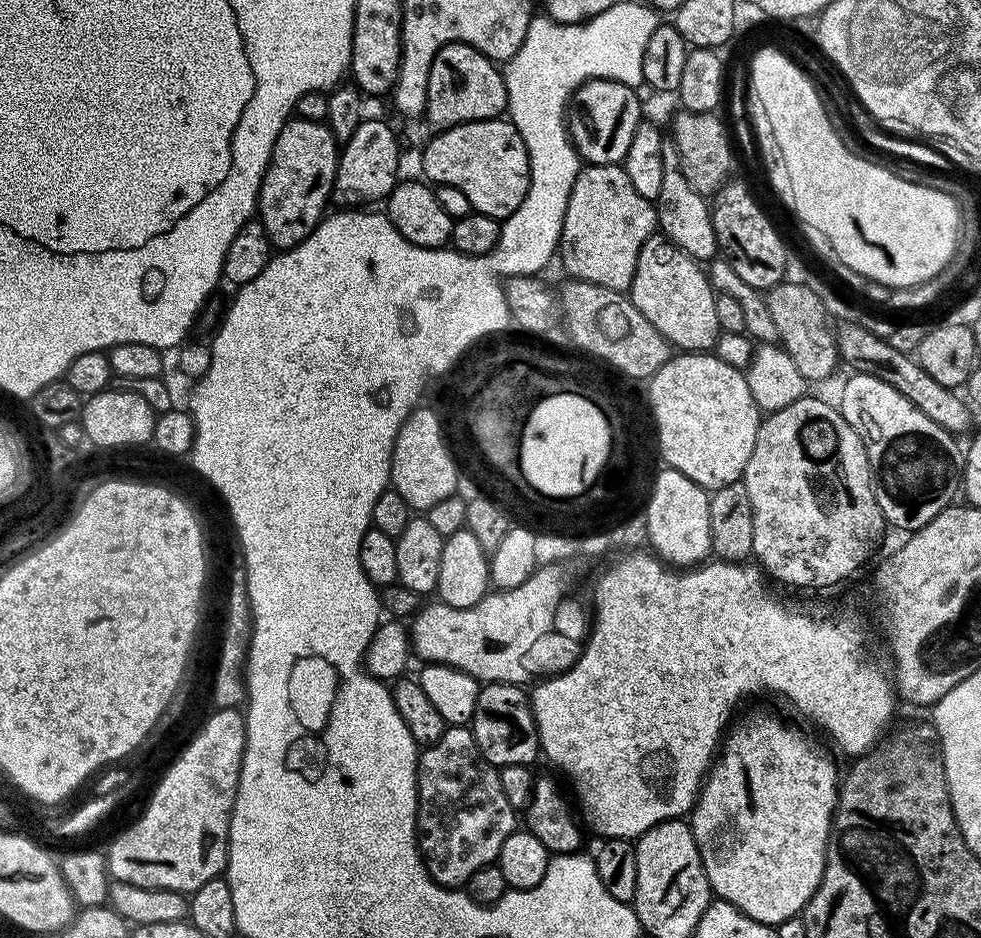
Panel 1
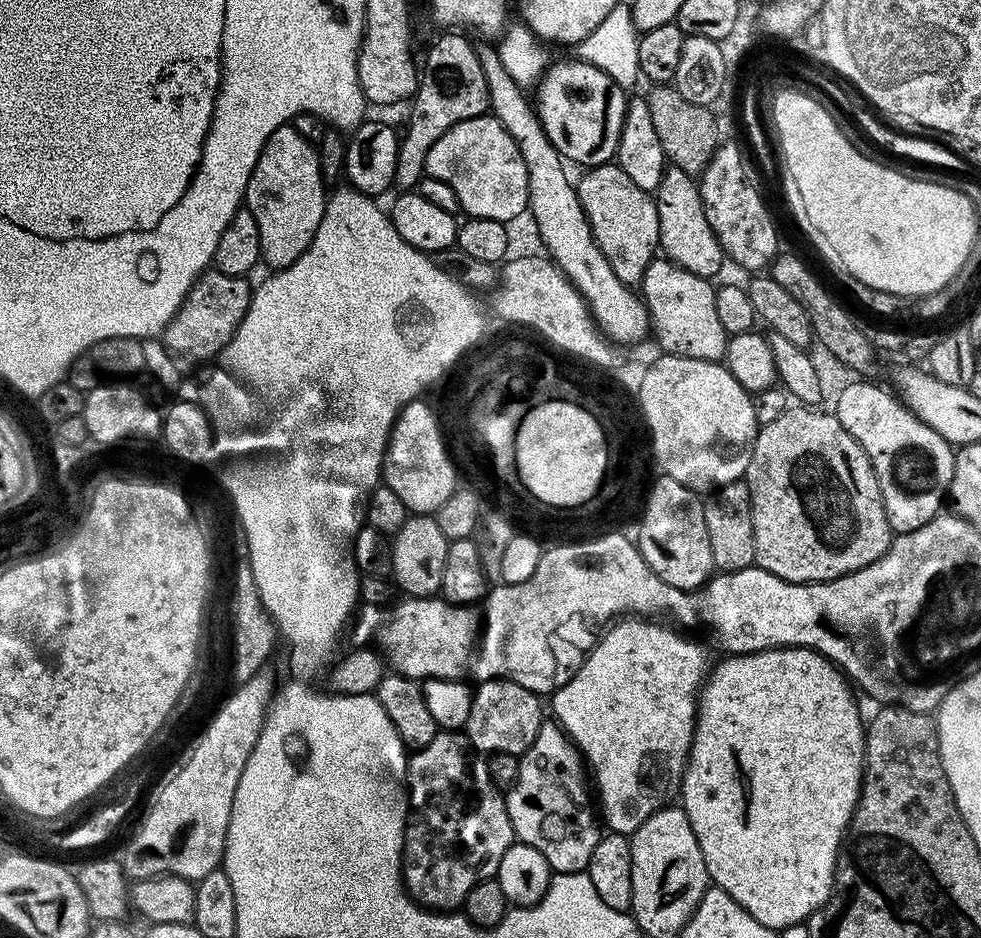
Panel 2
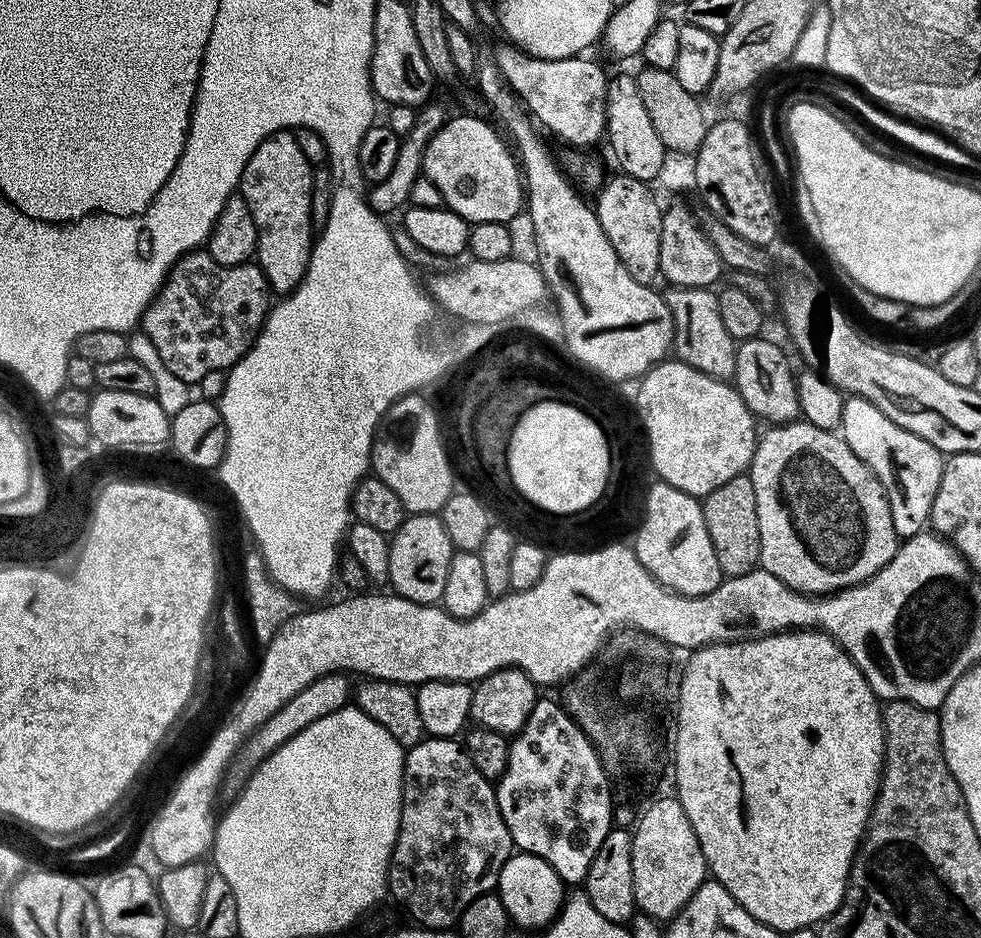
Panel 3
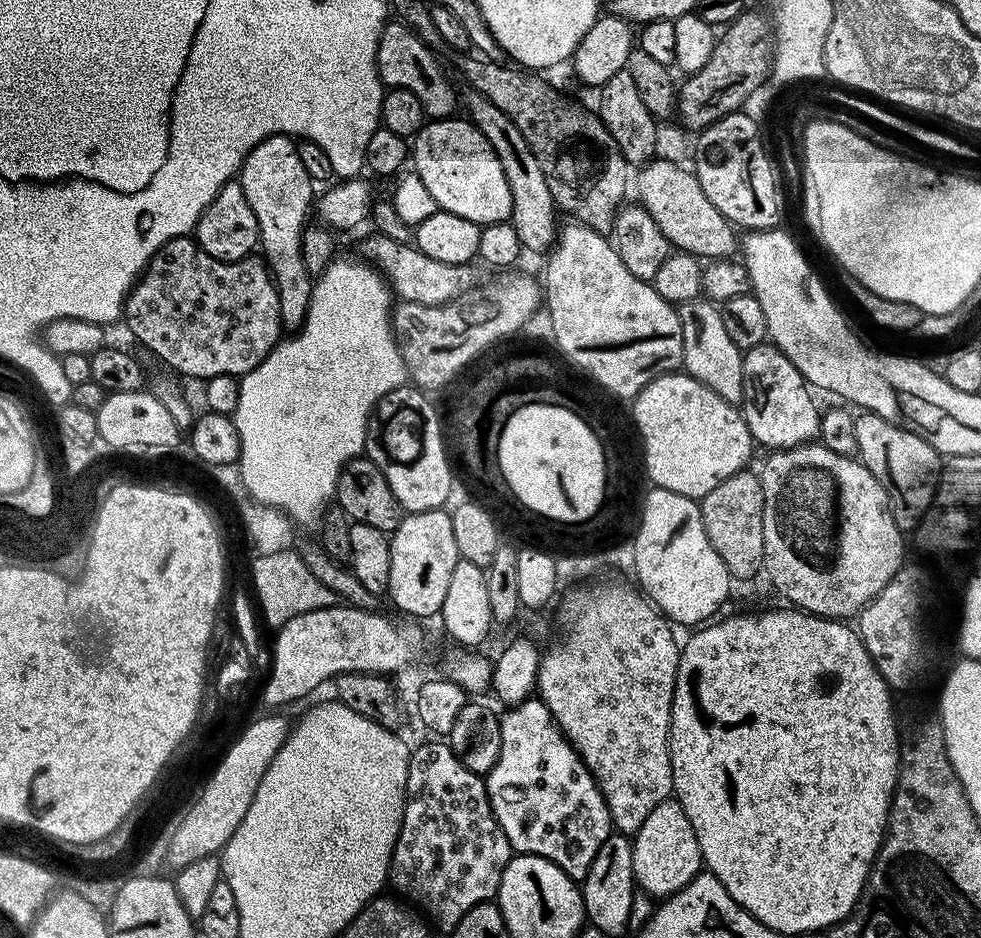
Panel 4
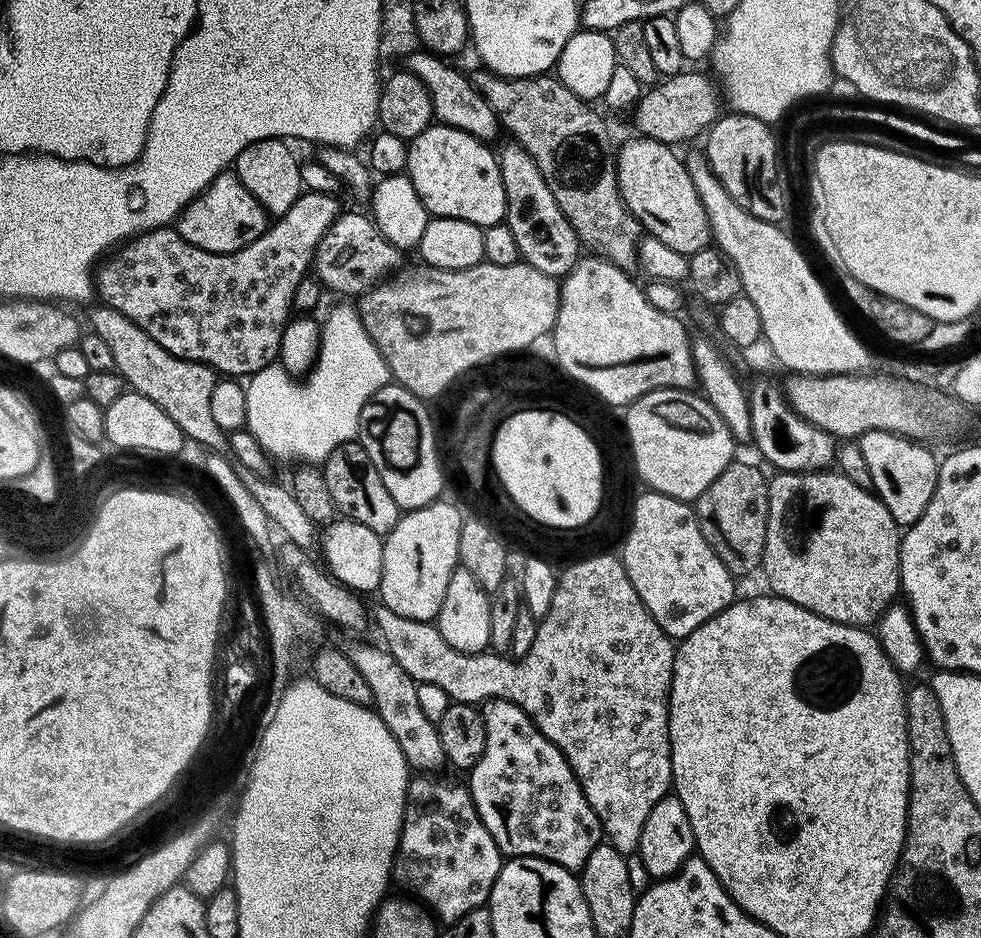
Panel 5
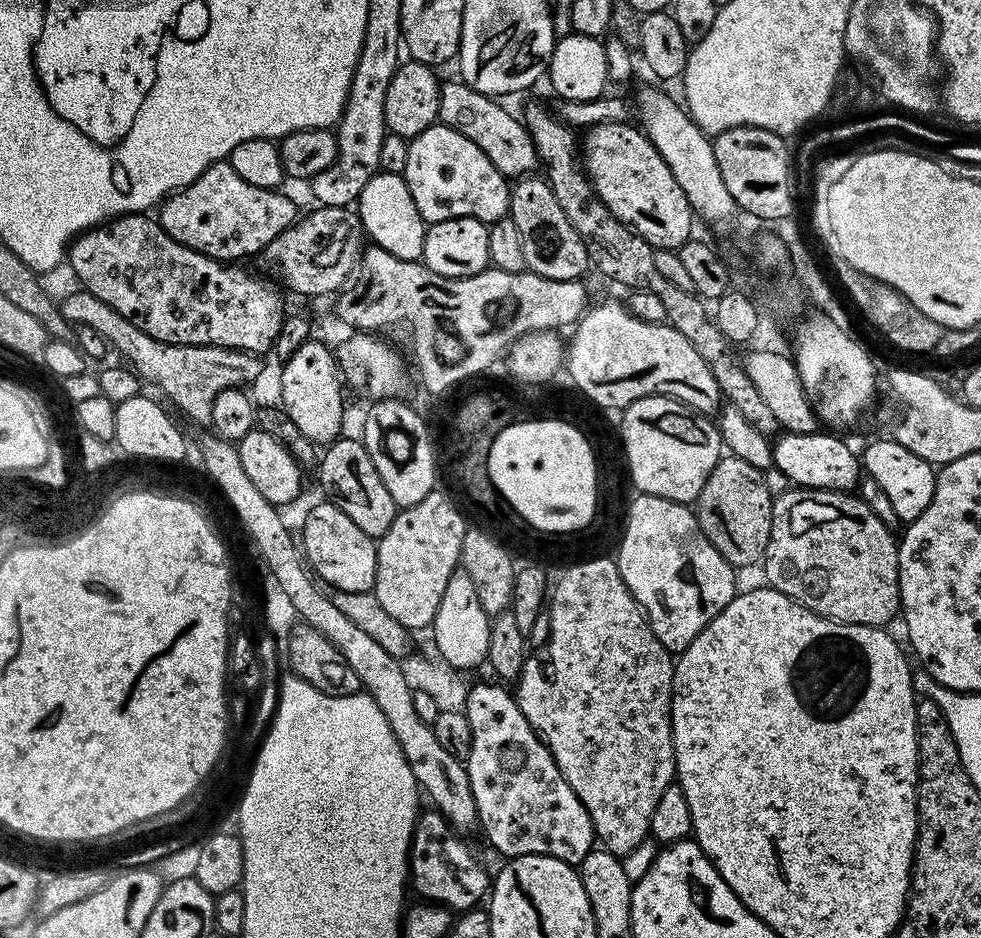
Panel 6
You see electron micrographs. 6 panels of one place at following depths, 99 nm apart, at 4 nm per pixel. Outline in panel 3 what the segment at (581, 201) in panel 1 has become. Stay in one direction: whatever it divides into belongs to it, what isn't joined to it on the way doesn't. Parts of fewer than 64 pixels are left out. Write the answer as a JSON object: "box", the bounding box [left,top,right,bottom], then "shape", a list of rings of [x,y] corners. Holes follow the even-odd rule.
{"box":[594,174,662,285],"shape":[[[623,174],[609,175],[595,193],[594,207],[596,217],[614,246],[614,254],[630,270],[634,282],[651,285],[660,275],[658,266],[658,245],[662,242],[662,204],[659,204],[657,193],[645,181],[630,178]]]}

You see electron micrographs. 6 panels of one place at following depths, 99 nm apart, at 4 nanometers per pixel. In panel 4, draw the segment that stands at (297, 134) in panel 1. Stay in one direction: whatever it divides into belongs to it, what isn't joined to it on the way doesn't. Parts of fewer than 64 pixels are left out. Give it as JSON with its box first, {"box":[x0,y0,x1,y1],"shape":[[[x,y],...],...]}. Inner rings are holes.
{"box":[238,136,314,330],"shape":[[[291,136],[266,138],[250,149],[238,173],[242,194],[246,194],[246,202],[250,202],[254,218],[258,218],[259,247],[262,252],[264,248],[262,256],[276,285],[280,323],[285,329],[292,328],[288,330],[296,330],[303,325],[314,283],[302,262],[300,249],[300,235],[304,233],[308,212],[310,216],[314,204],[314,182],[302,167],[302,158],[298,158],[296,145],[297,141]]]}

